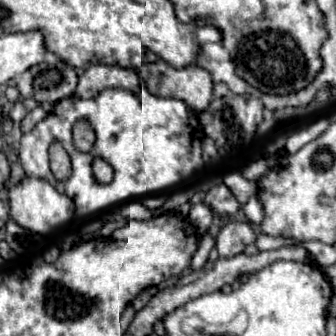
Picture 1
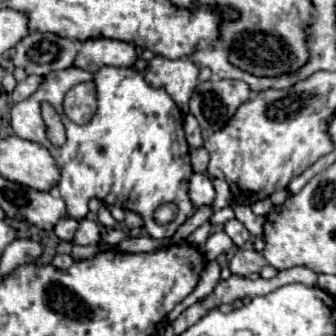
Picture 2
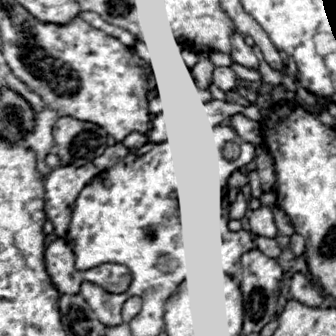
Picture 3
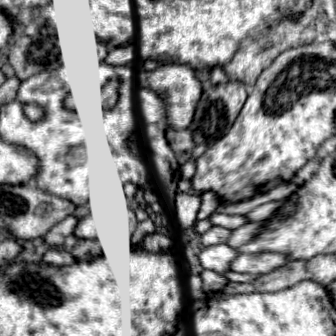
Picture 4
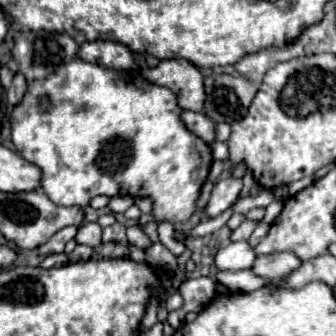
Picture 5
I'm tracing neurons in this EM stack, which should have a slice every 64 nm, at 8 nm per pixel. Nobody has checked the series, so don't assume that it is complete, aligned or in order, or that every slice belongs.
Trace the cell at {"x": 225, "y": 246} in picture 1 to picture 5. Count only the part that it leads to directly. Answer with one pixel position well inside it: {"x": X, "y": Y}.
{"x": 272, "y": 267}

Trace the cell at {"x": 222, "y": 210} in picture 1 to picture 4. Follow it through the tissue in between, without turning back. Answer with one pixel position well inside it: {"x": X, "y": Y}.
{"x": 216, "y": 236}

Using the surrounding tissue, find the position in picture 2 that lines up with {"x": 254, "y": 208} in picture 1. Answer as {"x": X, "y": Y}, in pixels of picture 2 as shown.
{"x": 260, "y": 243}

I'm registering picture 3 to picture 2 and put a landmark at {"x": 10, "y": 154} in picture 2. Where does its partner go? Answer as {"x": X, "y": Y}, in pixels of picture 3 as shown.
{"x": 187, "y": 330}

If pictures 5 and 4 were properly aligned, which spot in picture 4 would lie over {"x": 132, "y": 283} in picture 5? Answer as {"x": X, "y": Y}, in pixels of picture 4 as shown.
{"x": 164, "y": 281}

